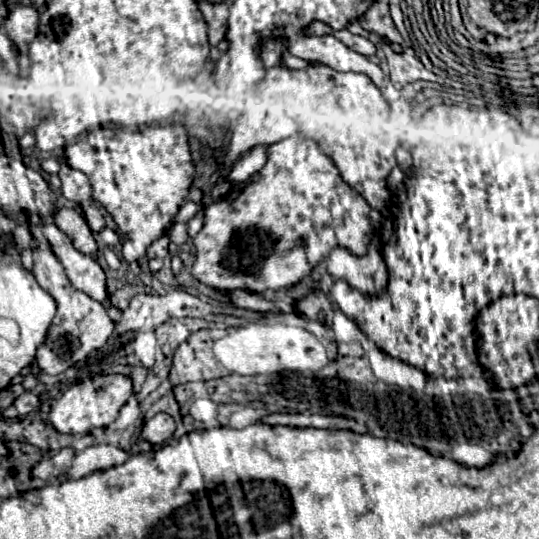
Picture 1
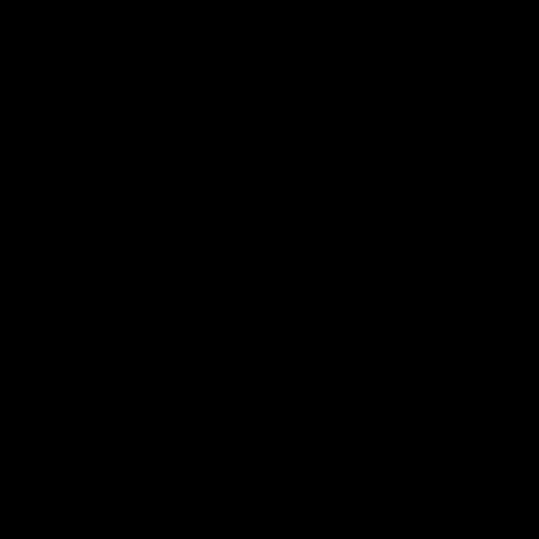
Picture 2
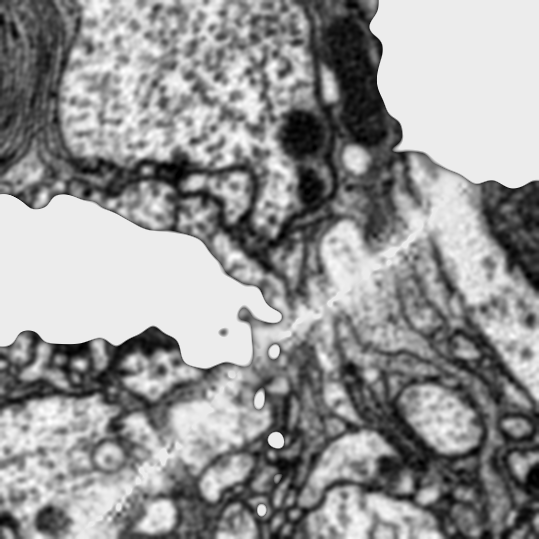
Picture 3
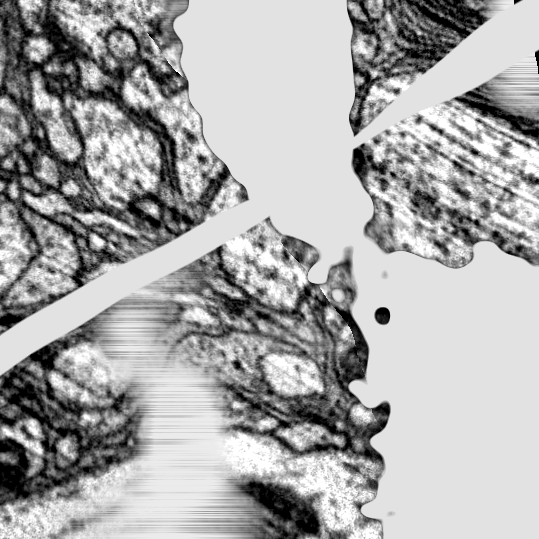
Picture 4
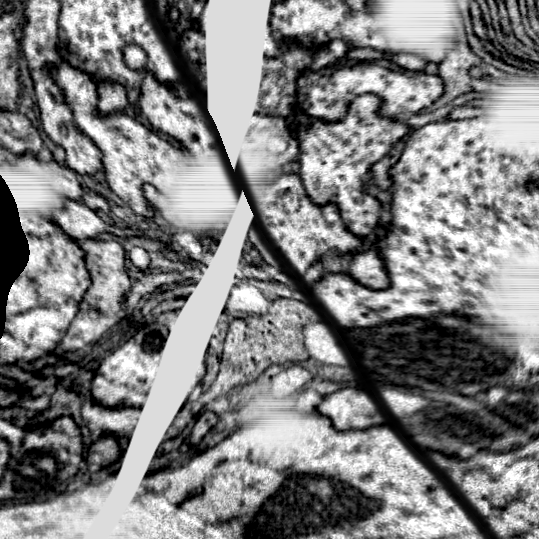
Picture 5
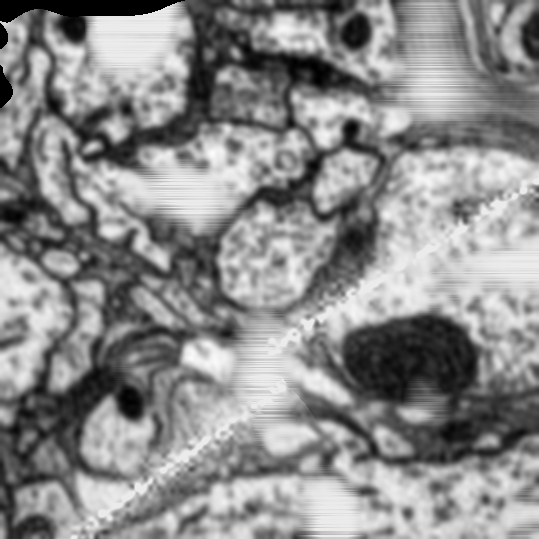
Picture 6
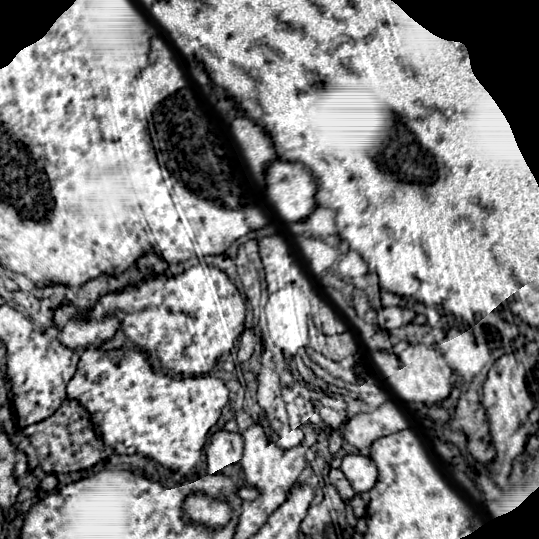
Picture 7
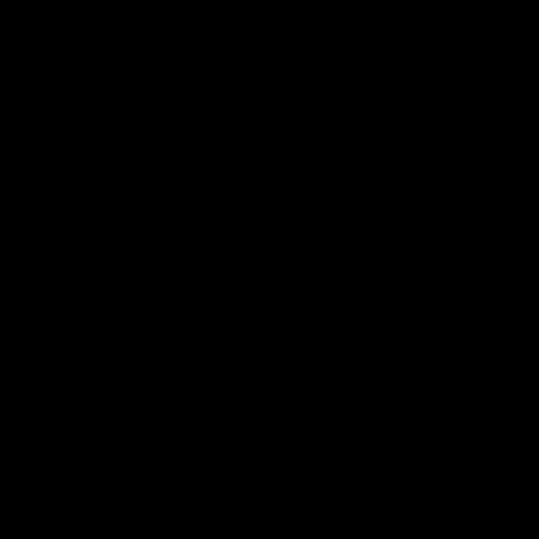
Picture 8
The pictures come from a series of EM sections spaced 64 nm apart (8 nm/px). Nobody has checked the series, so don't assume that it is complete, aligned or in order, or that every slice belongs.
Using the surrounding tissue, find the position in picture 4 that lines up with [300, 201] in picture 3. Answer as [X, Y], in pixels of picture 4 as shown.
[349, 352]

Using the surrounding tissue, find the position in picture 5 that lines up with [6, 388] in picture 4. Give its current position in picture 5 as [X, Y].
[46, 406]

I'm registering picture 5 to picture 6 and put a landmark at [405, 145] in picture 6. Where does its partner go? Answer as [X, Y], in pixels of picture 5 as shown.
[429, 117]

